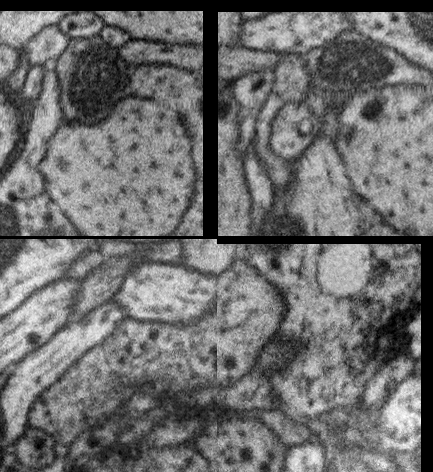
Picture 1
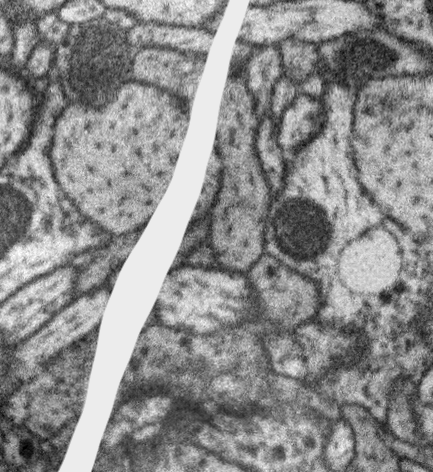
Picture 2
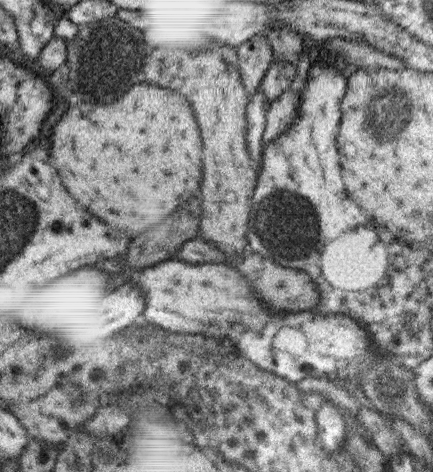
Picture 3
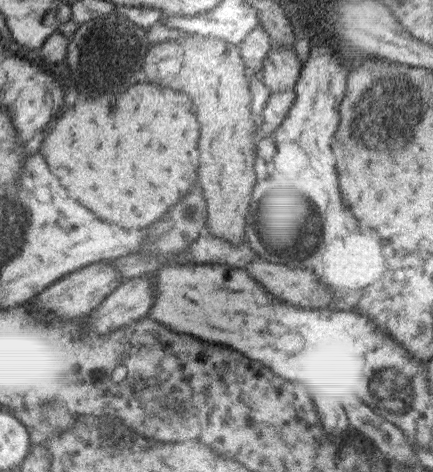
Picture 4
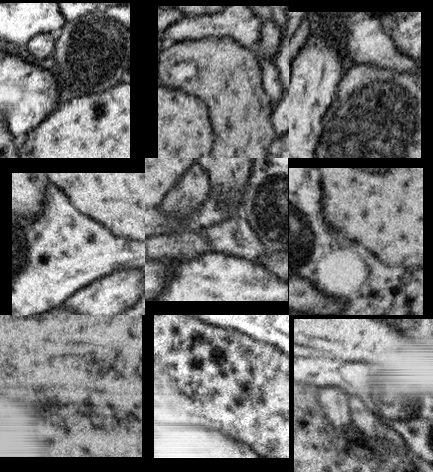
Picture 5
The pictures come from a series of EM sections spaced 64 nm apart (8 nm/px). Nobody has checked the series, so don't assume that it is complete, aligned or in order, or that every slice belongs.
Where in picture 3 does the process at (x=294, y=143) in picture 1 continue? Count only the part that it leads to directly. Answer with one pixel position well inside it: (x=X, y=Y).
(x=281, y=111)

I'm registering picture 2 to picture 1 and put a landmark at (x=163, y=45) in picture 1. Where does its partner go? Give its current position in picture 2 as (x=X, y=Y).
(x=165, y=31)

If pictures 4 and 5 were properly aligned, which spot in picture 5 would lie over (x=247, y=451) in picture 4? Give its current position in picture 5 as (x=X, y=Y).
(x=257, y=436)

